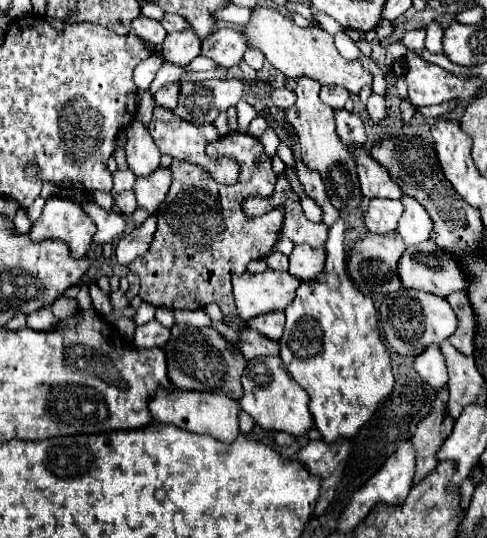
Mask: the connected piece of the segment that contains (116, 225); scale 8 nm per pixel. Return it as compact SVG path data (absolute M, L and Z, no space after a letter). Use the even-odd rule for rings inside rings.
M88 202L82 208L88 214L88 218L94 220L94 224L96 224L96 234L94 234L94 242L96 244L112 242L112 240L116 240L124 232L126 222L124 222L124 218L120 214L116 214L116 212L104 212L94 202Z

